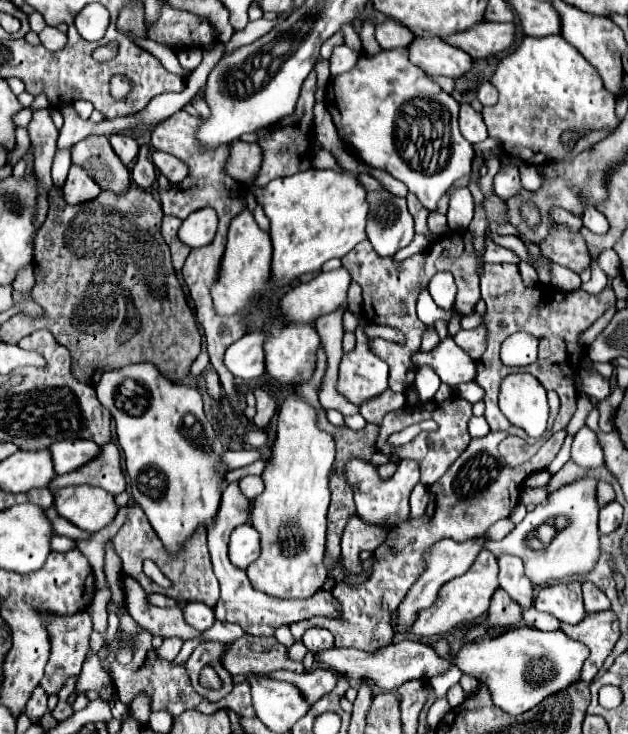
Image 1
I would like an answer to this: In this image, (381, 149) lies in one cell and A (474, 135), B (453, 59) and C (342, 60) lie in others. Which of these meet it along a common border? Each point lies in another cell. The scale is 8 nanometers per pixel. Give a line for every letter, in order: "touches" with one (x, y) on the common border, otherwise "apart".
A: touches (459, 127)
B: touches (417, 65)
C: touches (349, 69)

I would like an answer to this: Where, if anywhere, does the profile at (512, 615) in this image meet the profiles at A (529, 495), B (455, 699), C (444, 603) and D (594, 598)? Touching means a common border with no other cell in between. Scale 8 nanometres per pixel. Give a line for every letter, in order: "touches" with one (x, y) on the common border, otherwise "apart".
A: apart
B: apart
C: touches (491, 597)
D: apart

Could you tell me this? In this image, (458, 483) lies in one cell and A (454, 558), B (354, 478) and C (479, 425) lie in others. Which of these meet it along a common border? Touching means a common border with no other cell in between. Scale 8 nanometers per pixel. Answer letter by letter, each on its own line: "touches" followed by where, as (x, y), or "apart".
A: touches (418, 578)
B: touches (398, 526)
C: touches (482, 436)

